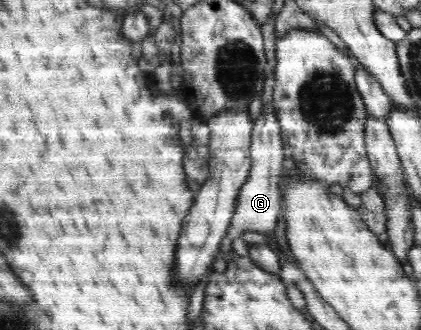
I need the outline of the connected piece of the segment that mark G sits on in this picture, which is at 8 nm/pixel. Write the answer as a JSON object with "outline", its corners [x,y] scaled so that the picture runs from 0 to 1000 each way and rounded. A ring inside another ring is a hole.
{"outline":[[[646,309],[622,321],[620,342],[601,370],[596,403],[596,512],[589,542],[570,567],[561,633],[546,670],[546,688],[523,736],[523,755],[513,776],[544,779],[553,767],[551,727],[570,718],[580,703],[606,700],[620,709],[651,706],[660,664],[665,664],[670,600],[663,582],[667,548],[670,494],[675,494],[675,442],[667,424],[665,376],[658,373],[653,330]]]}

